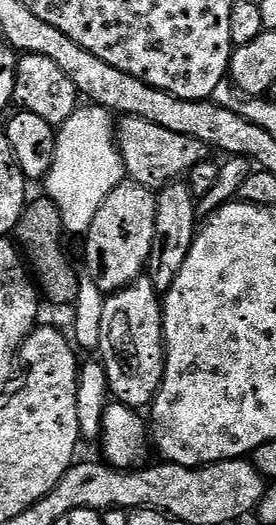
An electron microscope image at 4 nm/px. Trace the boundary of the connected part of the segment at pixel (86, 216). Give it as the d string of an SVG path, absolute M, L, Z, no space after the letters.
M79 106L56 133L53 165L43 181L44 191L59 208L66 233L84 234L89 231L99 206L103 206L103 198L126 179L121 151L117 148L115 116L105 108Z

